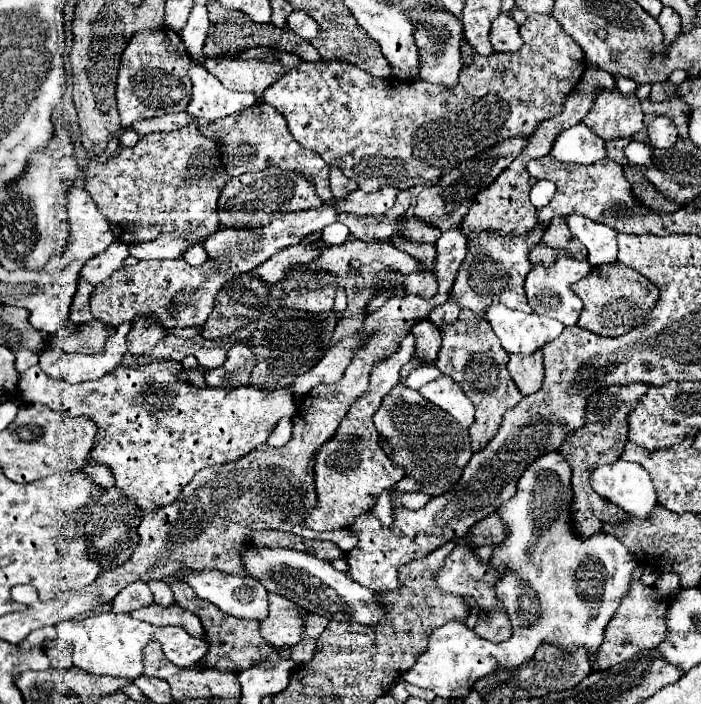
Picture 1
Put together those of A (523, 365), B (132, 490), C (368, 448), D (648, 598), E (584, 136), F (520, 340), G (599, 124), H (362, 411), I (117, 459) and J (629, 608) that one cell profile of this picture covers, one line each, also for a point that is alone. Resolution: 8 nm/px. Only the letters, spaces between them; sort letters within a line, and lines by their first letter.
A
B I
C H
D J
E
F
G

